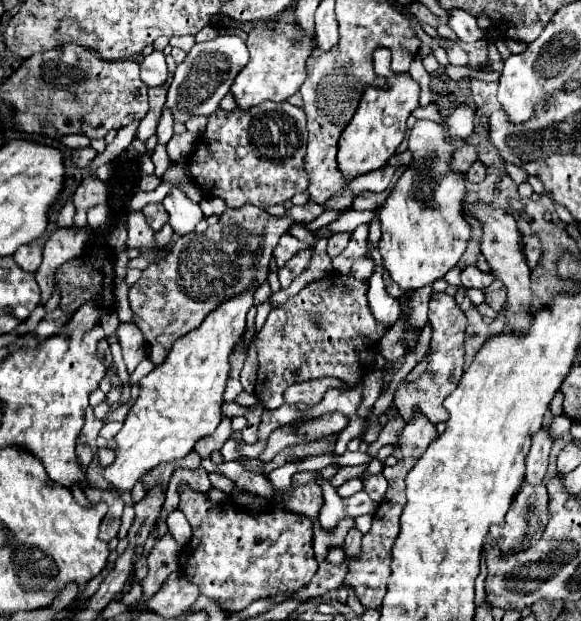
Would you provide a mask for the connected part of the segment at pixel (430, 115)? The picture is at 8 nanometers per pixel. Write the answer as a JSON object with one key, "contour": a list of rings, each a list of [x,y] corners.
{"contour":[[[436,105],[418,107],[412,115],[414,115],[416,119],[430,119],[430,121],[440,121],[440,123],[442,123],[442,115],[438,113],[438,107],[436,107]]]}

